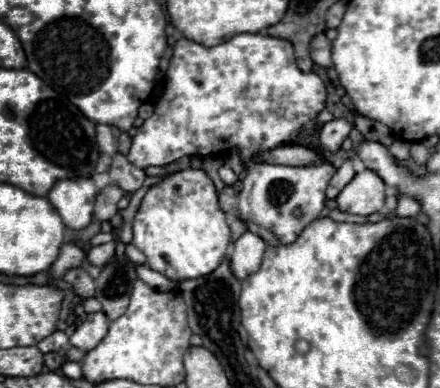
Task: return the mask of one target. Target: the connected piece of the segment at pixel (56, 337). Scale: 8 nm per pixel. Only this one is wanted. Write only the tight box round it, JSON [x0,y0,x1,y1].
[37,330,69,354]

